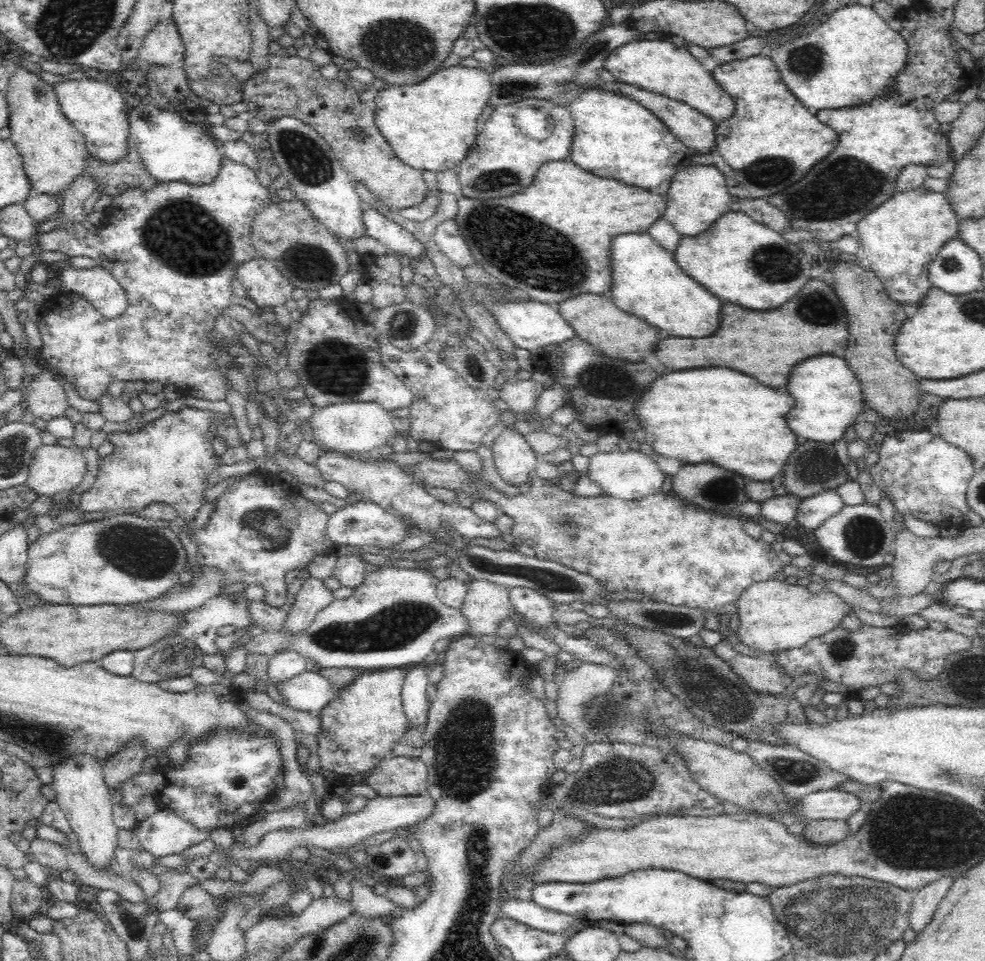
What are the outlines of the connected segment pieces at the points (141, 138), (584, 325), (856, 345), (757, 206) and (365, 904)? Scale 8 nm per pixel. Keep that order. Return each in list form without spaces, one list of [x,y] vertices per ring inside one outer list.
[[[154,100],[127,106],[126,114],[128,140],[137,148],[142,164],[158,183],[178,181],[202,185],[214,181],[222,166],[222,154],[204,126],[186,122],[178,112],[160,108]]]
[[[580,292],[572,298],[557,303],[557,312],[587,344],[600,350],[608,358],[620,358],[628,362],[640,362],[642,356],[652,356],[654,342],[658,340],[658,329],[644,320],[623,312],[609,295]]]
[[[851,257],[829,264],[833,282],[830,287],[838,295],[845,310],[848,328],[848,340],[842,358],[854,371],[866,408],[876,410],[886,418],[908,418],[918,408],[918,380],[914,372],[910,372],[895,355],[895,336],[908,317],[904,304],[894,301],[886,292],[880,279],[872,269],[863,269]]]
[[[744,198],[740,202],[731,202],[729,211],[741,211],[755,222],[764,224],[776,232],[789,228],[788,220],[776,206],[769,204],[766,198]]]
[[[348,870],[352,891],[351,905],[353,912],[362,916],[390,916],[397,907],[385,894],[378,895],[372,892],[370,886],[360,880],[360,877]]]

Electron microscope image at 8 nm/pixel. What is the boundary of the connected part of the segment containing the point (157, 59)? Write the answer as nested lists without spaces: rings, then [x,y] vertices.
[[[172,18],[161,20],[144,37],[136,54],[136,67],[147,71],[148,67],[168,67],[184,60],[185,48]]]

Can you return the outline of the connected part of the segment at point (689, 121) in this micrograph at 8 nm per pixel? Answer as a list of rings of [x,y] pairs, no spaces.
[[[602,79],[596,80],[596,82],[590,82],[590,84],[584,84],[579,86],[576,84],[576,92],[587,91],[588,89],[598,89],[598,91],[608,91],[610,93],[616,93],[628,99],[632,99],[640,103],[644,108],[648,109],[653,115],[656,115],[662,123],[672,131],[672,134],[676,135],[688,148],[691,148],[696,153],[706,154],[710,152],[710,148],[714,146],[714,128],[715,122],[705,114],[698,112],[695,108],[688,106],[687,104],[672,100],[667,96],[658,94],[656,92],[650,92],[631,84],[614,80],[604,81]]]

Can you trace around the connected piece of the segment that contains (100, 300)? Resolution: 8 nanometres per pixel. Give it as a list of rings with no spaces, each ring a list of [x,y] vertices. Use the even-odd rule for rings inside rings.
[[[71,265],[56,273],[59,292],[84,297],[105,319],[122,316],[128,308],[126,291],[108,270],[98,266],[78,270]]]

